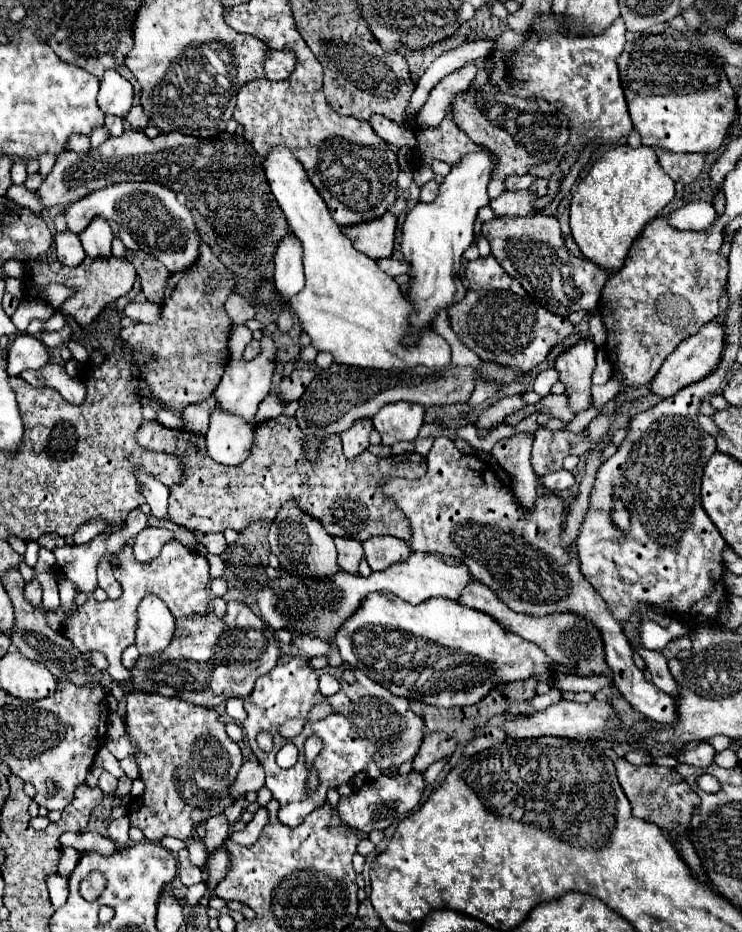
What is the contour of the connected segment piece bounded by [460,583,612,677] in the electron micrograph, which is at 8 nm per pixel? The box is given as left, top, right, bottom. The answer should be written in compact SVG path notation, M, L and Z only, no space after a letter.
M482 583L468 585L464 589L464 595L460 597L460 603L470 607L470 609L476 609L476 611L490 615L506 631L512 631L512 633L524 637L526 641L536 643L550 657L552 663L574 667L578 671L578 675L582 675L582 677L588 677L588 675L612 677L612 669L606 665L606 659L604 659L606 655L604 655L604 641L602 641L600 629L584 617L578 617L574 613L552 613L552 615L544 615L544 617L532 617L532 615L516 613L516 611L508 609L502 603L502 599Z

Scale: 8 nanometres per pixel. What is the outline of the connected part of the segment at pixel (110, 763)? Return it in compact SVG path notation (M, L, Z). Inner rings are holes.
M102 747L98 755L102 757L102 761L104 761L104 769L106 769L106 771L110 771L110 773L112 773L114 777L118 777L118 779L120 779L120 777L124 777L124 771L120 769L118 759L116 759L116 757L106 749L106 747Z

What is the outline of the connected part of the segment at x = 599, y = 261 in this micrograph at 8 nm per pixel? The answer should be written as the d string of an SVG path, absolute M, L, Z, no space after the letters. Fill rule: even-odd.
M638 147L638 161L596 161L572 197L572 237L588 261L604 271L620 271L632 241L672 199L674 181L660 171L652 147Z

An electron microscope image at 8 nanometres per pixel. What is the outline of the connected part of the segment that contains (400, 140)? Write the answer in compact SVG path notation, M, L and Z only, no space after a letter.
M372 115L368 123L376 131L376 135L382 137L388 145L394 145L394 147L406 147L407 145L411 149L418 145L412 129L408 129L406 125L400 125L396 121L392 123L384 115Z

